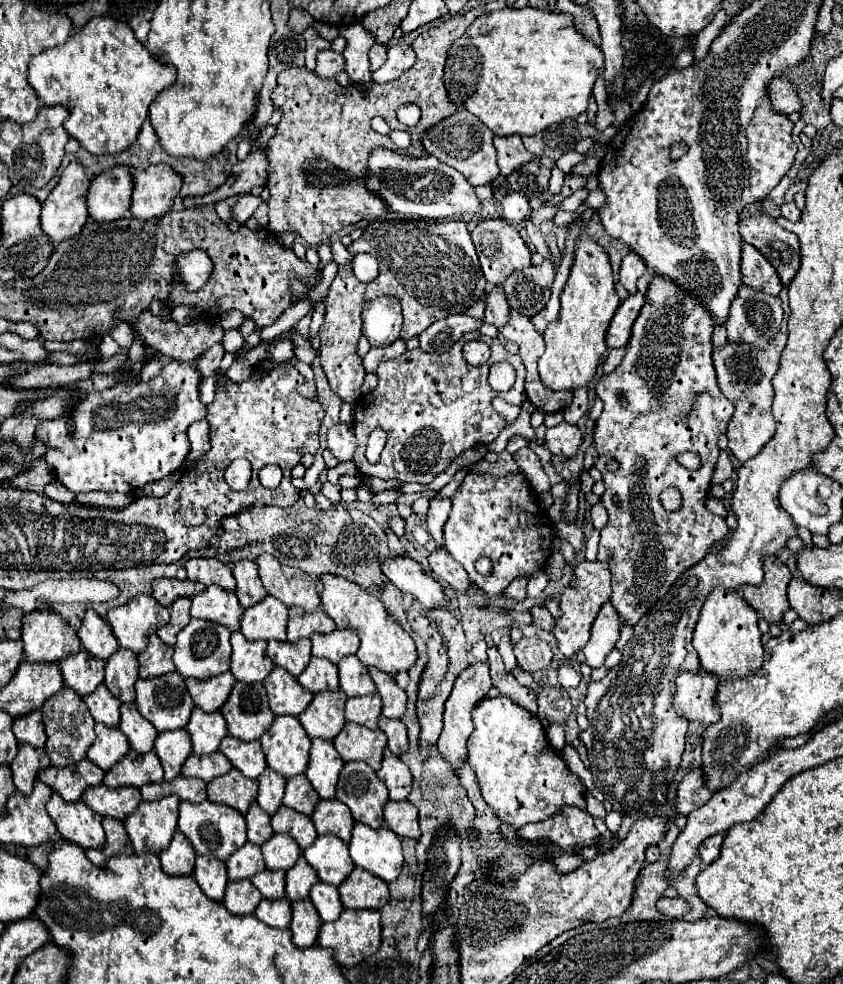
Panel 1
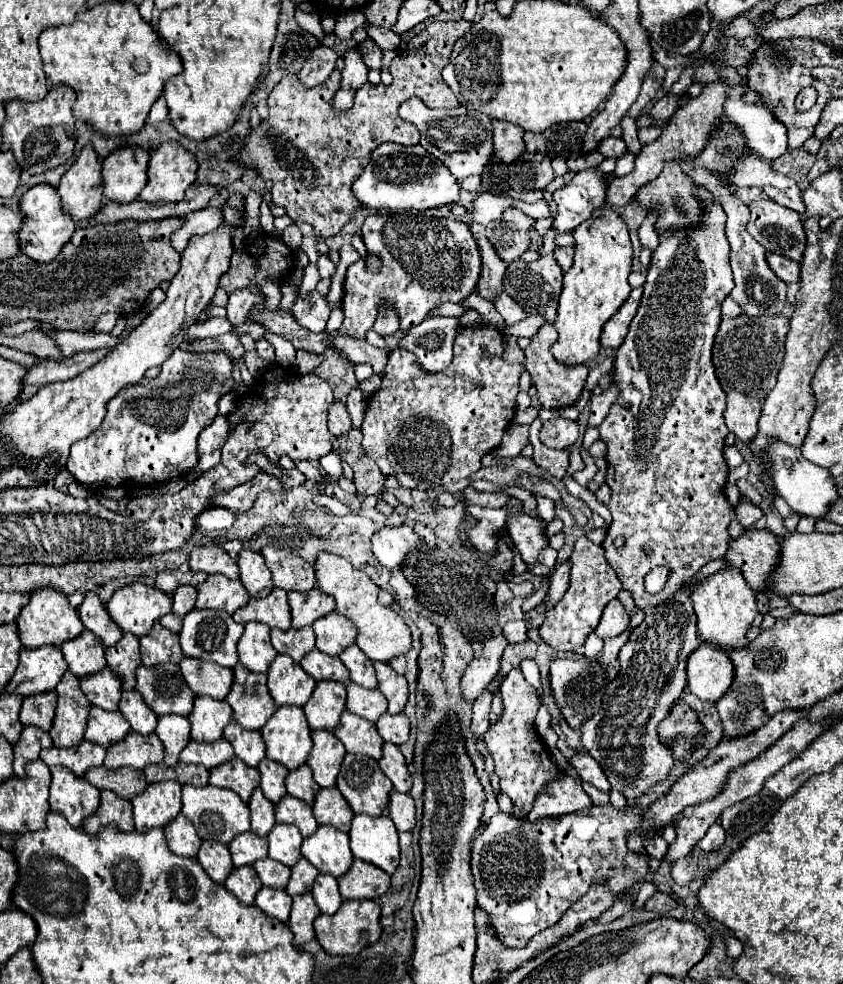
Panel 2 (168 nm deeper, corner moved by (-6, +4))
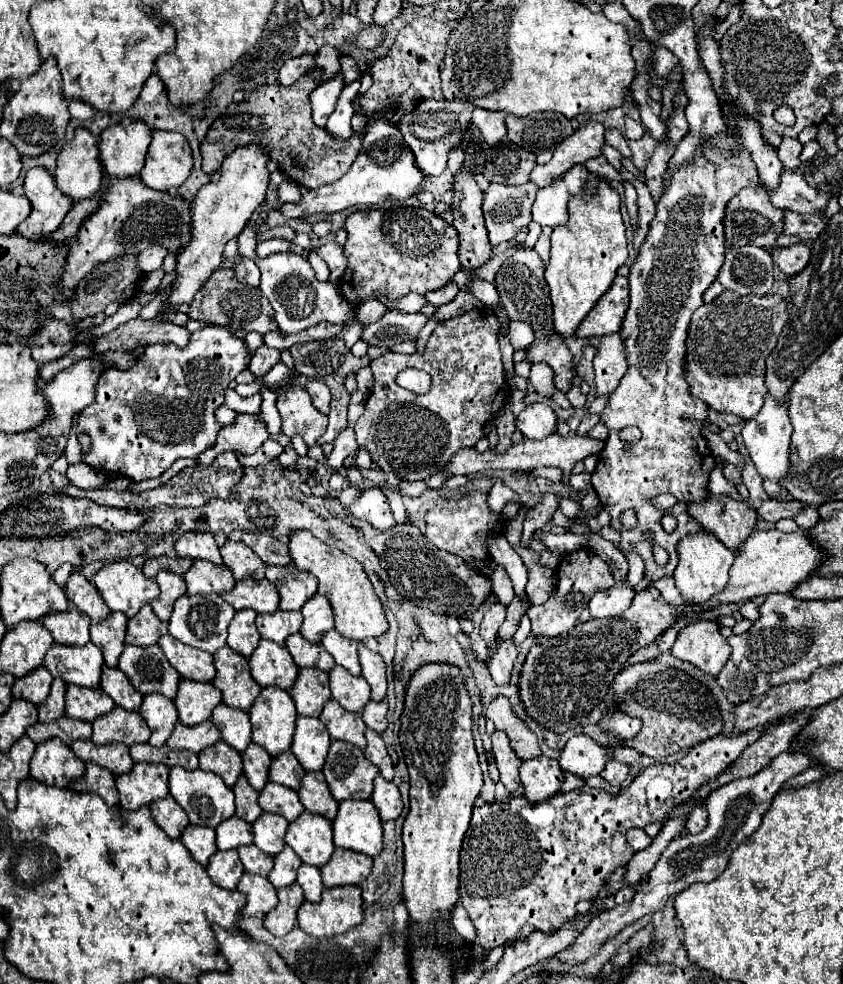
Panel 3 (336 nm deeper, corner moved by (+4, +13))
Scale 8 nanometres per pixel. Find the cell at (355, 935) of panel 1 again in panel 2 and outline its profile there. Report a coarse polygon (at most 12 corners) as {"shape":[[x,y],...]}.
{"shape":[[343,901],[315,919],[331,955],[355,955],[381,935],[377,901]]}

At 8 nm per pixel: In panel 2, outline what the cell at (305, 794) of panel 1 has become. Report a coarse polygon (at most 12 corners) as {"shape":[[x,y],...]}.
{"shape":[[309,765],[289,771],[285,787],[289,795],[309,805],[319,785]]}

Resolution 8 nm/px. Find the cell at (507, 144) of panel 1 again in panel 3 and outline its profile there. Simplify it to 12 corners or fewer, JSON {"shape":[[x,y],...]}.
{"shape":[[473,110],[483,140],[499,144],[507,134],[503,112]]}

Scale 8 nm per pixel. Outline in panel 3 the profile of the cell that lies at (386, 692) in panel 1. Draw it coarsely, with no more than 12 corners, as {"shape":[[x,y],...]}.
{"shape":[[359,646],[363,678],[371,698],[387,696],[385,662],[379,652]]}

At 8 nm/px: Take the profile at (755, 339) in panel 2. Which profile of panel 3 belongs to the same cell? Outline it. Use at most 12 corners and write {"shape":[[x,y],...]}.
{"shape":[[725,290],[687,338],[693,396],[751,420],[787,300]]}

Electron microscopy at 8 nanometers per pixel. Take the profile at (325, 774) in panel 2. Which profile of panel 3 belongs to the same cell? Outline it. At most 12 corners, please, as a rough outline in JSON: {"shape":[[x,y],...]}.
{"shape":[[297,718],[291,752],[319,772],[331,736],[319,718]]}

